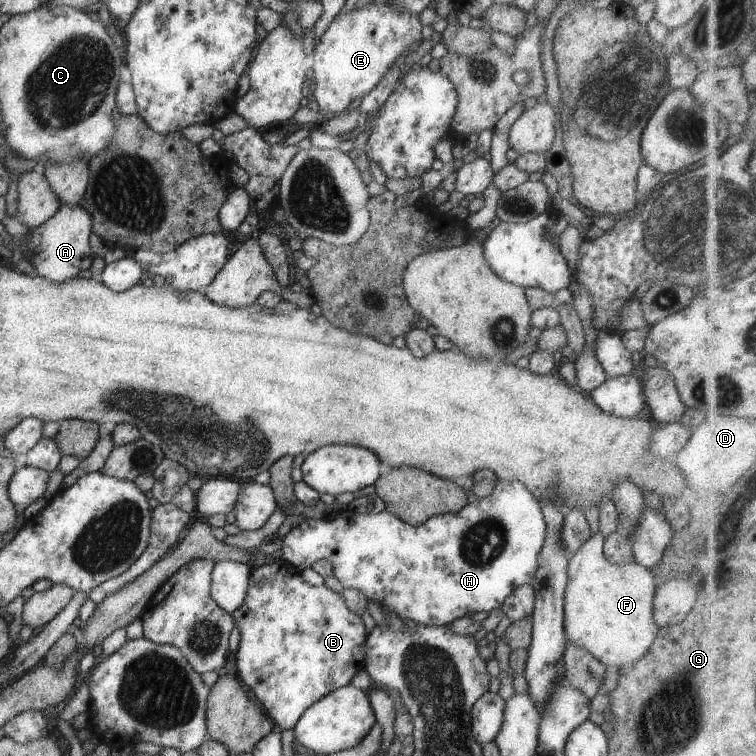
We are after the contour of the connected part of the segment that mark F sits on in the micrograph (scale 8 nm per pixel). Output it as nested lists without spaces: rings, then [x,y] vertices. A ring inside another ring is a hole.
[[[599,531],[587,538],[567,562],[567,582],[563,592],[563,634],[566,642],[583,648],[599,662],[615,668],[633,664],[649,650],[657,636],[657,624],[653,620],[653,596],[656,591],[653,574],[635,562],[616,565],[603,556],[603,534]]]

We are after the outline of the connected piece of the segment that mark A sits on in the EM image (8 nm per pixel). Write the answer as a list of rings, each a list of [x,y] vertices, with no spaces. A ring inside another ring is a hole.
[[[71,204],[60,205],[53,216],[28,231],[25,240],[19,244],[21,256],[35,269],[35,277],[45,278],[51,283],[65,282],[77,272],[88,269],[93,262],[94,256],[88,243],[91,228],[91,219],[83,208]]]

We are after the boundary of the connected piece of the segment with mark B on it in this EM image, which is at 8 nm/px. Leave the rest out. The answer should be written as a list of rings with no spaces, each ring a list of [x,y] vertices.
[[[281,558],[251,569],[247,586],[245,600],[231,612],[233,624],[239,631],[234,660],[236,677],[260,701],[278,730],[292,729],[310,704],[325,696],[325,693],[345,686],[357,670],[363,669],[368,633],[361,617],[345,606],[340,594],[324,585],[306,584],[301,579],[300,571],[290,567]]]

